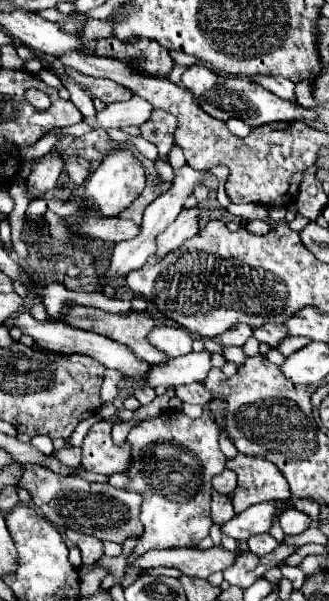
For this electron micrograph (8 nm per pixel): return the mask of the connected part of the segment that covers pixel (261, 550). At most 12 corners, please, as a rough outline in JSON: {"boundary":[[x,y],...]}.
{"boundary":[[270,534],[248,540],[254,556],[266,556],[278,546]]}

